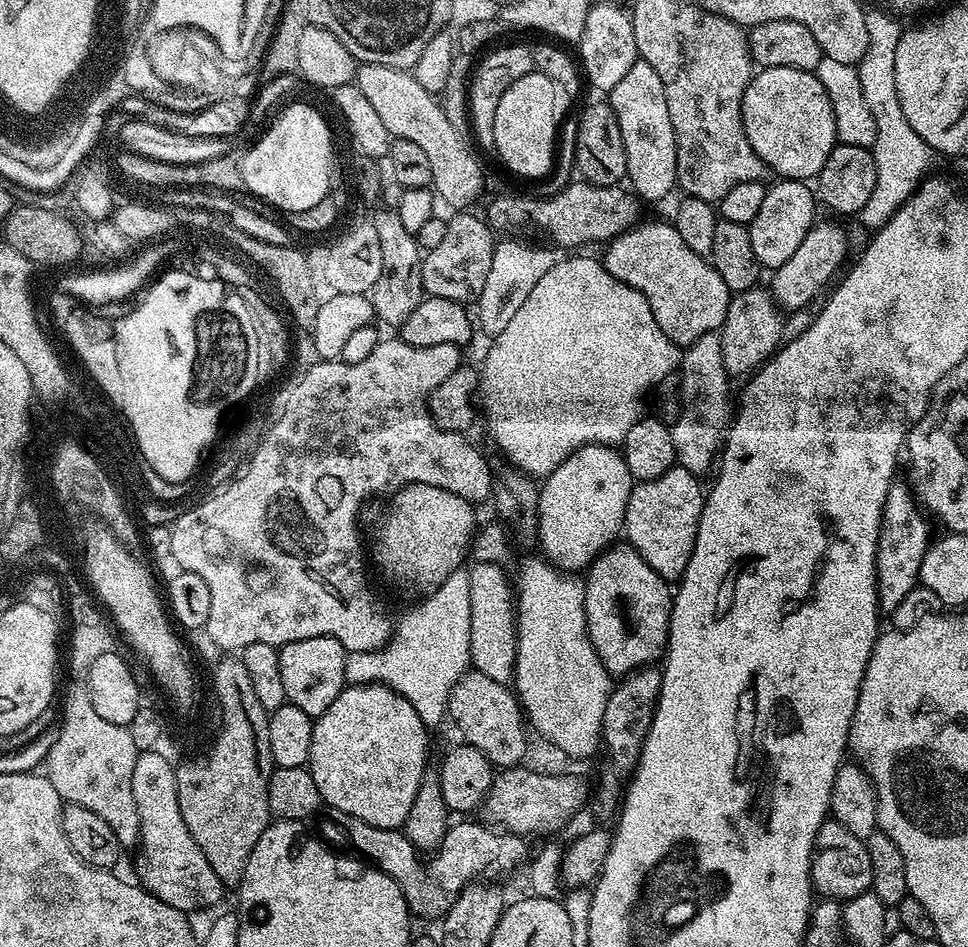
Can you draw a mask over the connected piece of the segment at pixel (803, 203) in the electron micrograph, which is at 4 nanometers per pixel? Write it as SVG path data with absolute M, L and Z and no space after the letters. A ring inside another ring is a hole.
M780 178L775 182L777 184L773 188L769 187L765 191L762 207L758 214L754 214L752 223L747 225L750 246L754 246L754 258L764 270L778 269L782 262L793 256L794 250L802 246L802 238L806 238L817 219L818 200L813 189L805 181Z

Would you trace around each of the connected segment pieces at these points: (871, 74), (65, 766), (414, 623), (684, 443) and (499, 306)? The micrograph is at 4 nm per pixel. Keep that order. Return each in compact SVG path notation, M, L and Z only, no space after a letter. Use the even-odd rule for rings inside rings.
M869 11L865 15L868 45L858 67L824 56L815 71L834 108L837 141L872 149L876 189L874 194L870 194L870 202L866 202L858 214L858 220L869 230L881 228L910 199L921 180L929 175L928 167L934 159L932 149L918 138L918 134L914 134L910 122L906 122L894 86L894 50L898 50L902 24L891 20L896 18L887 11L879 11Z
M77 686L67 690L64 695L64 712L62 708L62 719L59 721L60 733L56 741L48 748L48 769L46 775L48 781L58 790L61 801L68 804L77 804L92 813L98 814L110 830L114 830L114 838L118 838L121 849L135 845L140 839L140 819L138 818L138 806L134 802L134 790L132 779L134 778L134 766L138 755L134 746L134 738L130 738L127 727L123 724L111 724L106 718L101 718L98 710L94 710L92 692Z
M467 571L450 574L438 590L423 597L413 612L395 625L392 639L374 652L353 652L346 662L345 681L354 684L384 684L404 696L429 726L446 720L452 687L469 671L470 586Z
M716 332L706 333L683 349L682 367L679 369L678 376L682 381L684 405L681 407L680 415L671 425L676 464L700 478L712 463L713 465L717 463L730 421L734 416L732 396L728 393L730 377L728 371L724 369L720 338Z
M504 238L497 243L494 250L494 262L490 262L490 274L486 274L486 286L482 286L482 294L478 297L480 304L480 320L478 316L478 328L488 335L495 337L502 331L508 319L516 313L518 306L538 286L538 282L556 265L557 253L548 248L526 248L522 244L515 244L512 238Z

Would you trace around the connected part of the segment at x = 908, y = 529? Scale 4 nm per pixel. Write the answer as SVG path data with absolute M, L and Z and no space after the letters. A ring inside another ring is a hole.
M893 483L892 489L888 491L876 551L876 593L885 613L894 611L915 588L918 588L922 558L930 547L929 517L922 511L913 489L907 483L900 483Z

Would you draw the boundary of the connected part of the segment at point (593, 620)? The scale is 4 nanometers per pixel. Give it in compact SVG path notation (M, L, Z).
M613 546L601 552L588 565L588 580L584 584L588 637L612 678L623 678L629 672L655 665L665 655L673 597L669 581L654 574L632 547L620 547Z

